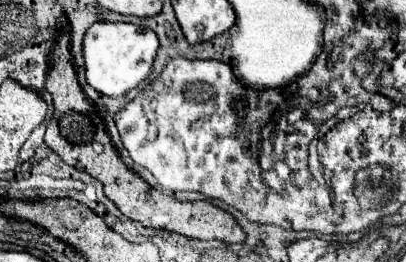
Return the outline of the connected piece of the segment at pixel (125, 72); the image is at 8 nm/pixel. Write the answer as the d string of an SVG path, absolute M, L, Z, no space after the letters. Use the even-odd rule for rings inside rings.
M94 23L84 37L84 61L86 61L86 79L88 83L108 97L122 97L128 91L144 83L152 65L148 65L148 53L144 53L144 39L130 39L130 29L126 23Z

